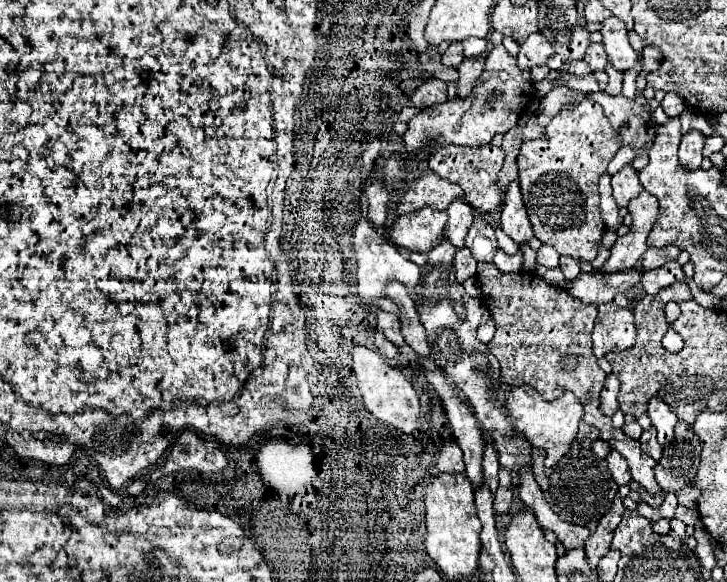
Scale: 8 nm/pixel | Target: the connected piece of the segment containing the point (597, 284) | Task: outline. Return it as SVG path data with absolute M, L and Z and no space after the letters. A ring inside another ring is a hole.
M629 270L629 272L589 272L579 274L575 280L565 282L565 290L579 298L585 304L601 304L611 302L615 294L627 292L629 288L637 286L641 282L641 270Z

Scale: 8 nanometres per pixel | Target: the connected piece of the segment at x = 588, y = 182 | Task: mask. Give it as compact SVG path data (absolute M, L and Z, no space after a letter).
M589 98L563 106L559 114L551 120L551 124L545 128L545 134L541 138L521 144L521 152L517 156L521 194L533 232L543 244L551 244L559 254L573 256L579 262L591 262L597 256L597 246L601 244L605 232L605 222L599 210L597 182L601 174L607 172L607 164L619 148L621 142L617 142L617 132L609 126L609 120L605 118L601 106Z

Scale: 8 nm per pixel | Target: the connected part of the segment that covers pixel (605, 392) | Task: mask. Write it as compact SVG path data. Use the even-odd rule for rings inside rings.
M615 374L607 376L607 382L601 390L601 410L607 416L613 416L619 410L619 402L617 402L617 394L619 394L619 380Z

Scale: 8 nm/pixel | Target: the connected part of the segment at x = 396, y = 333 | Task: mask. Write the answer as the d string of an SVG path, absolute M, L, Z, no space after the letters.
M377 310L377 330L381 330L387 336L387 340L391 340L395 346L405 344L403 336L401 336L401 326L399 326L397 314Z

